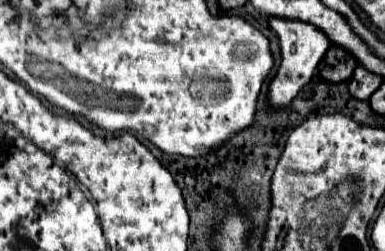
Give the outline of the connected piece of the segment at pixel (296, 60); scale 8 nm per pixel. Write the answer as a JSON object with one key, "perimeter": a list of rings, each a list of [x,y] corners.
{"perimeter":[[[267,18],[267,20],[269,20],[269,26],[279,36],[281,56],[283,56],[281,66],[269,86],[269,104],[273,108],[281,108],[281,106],[287,106],[299,94],[299,90],[311,80],[315,68],[319,66],[321,58],[331,46],[331,40],[327,38],[327,34],[321,34],[317,26],[311,26],[307,22],[295,22],[295,20],[285,20],[285,18]]]}

